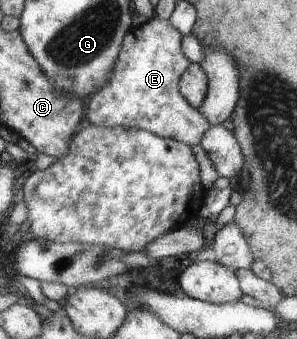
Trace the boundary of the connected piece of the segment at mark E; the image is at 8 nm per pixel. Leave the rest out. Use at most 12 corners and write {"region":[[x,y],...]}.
{"region":[[158,16],[128,32],[89,122],[191,147],[212,124],[181,92],[192,64]]}

